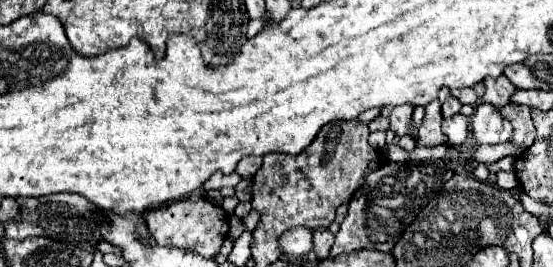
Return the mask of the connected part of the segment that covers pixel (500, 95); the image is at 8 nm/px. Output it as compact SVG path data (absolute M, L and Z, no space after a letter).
M505 75L495 77L495 79L487 77L483 83L485 83L485 93L481 97L481 103L491 103L495 107L505 107L509 103L509 97L515 91L515 87Z

